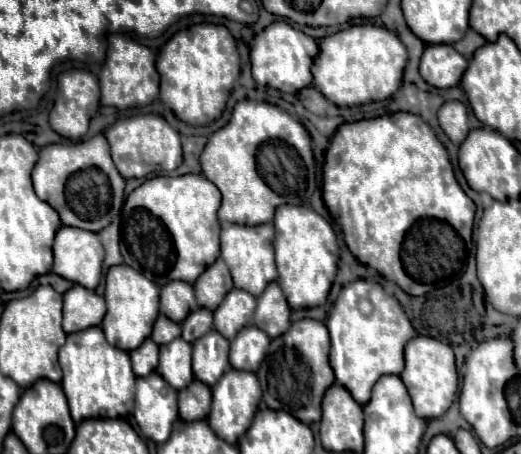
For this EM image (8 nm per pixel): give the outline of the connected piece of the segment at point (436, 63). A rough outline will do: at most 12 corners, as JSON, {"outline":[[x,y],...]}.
{"outline":[[427,45],[421,77],[439,89],[453,87],[467,59],[453,45]]}

